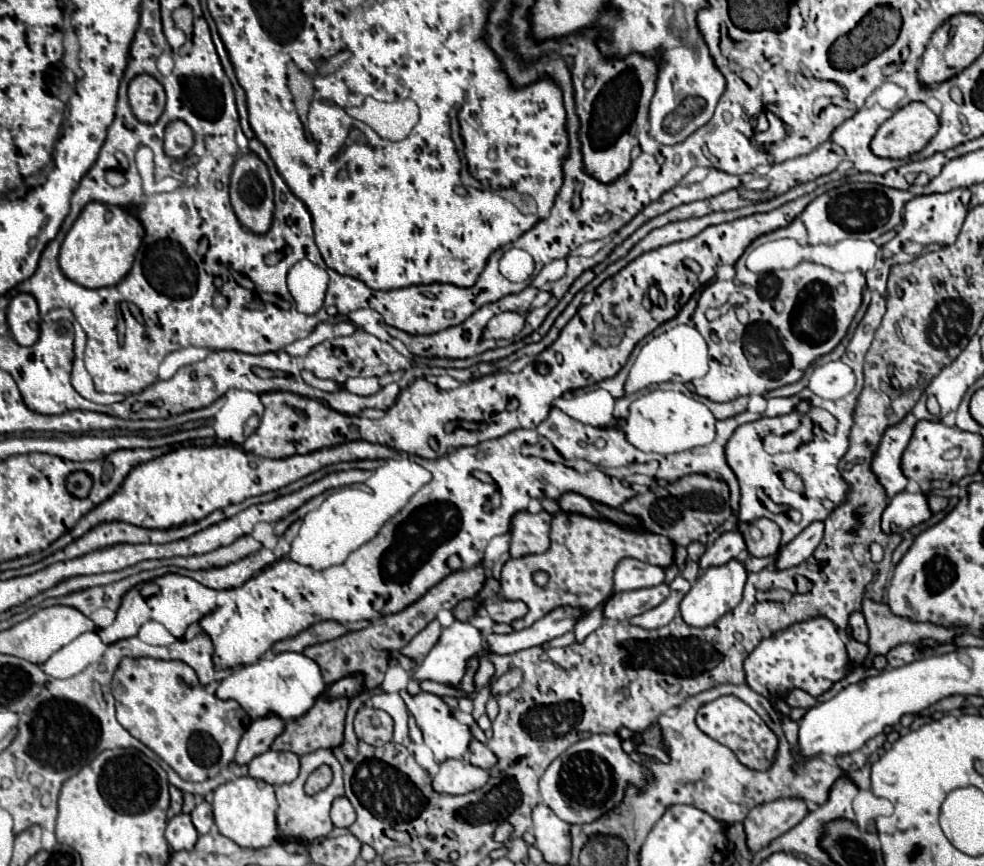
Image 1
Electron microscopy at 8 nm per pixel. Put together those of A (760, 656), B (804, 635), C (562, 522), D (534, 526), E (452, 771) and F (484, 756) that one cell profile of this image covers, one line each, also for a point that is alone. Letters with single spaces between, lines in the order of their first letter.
A B
C
D
E
F

